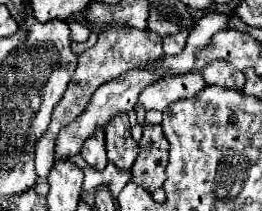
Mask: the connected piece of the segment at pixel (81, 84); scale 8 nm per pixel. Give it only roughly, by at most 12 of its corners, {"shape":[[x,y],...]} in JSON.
{"shape":[[112,25],[80,53],[74,77],[34,147],[36,173],[54,165],[58,131],[92,93],[162,57],[154,31]]}

